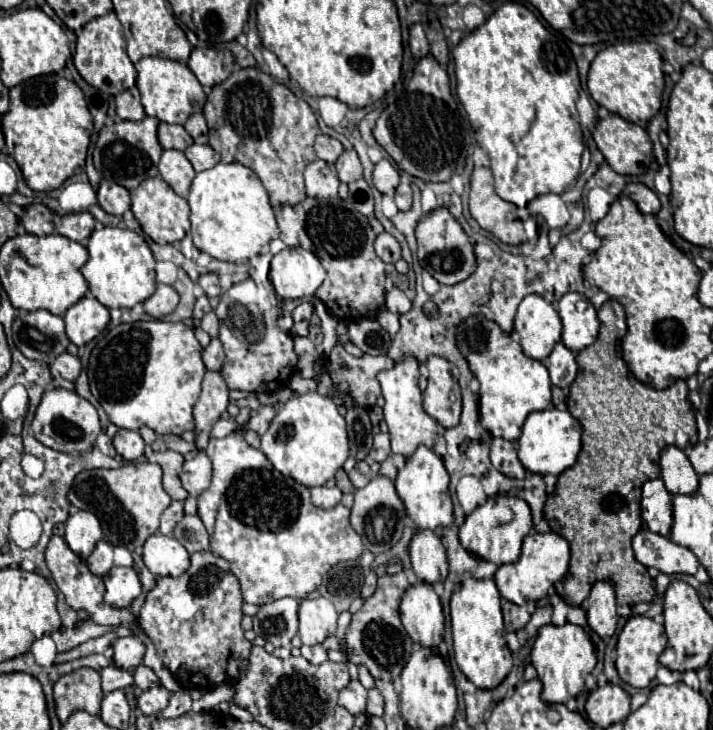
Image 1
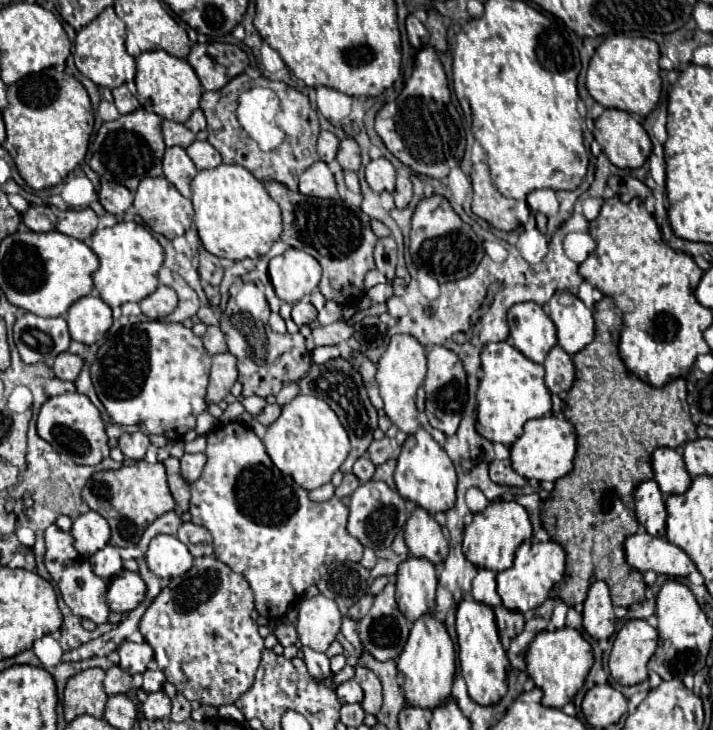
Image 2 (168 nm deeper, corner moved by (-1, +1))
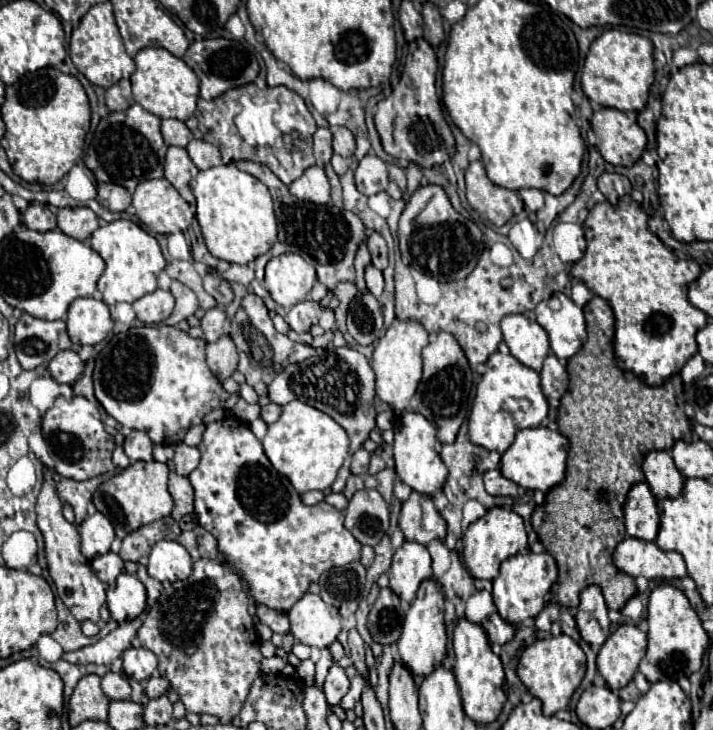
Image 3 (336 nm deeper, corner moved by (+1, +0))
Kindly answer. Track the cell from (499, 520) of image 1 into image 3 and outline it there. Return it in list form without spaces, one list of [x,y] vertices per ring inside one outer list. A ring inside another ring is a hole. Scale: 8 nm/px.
[[[492,507],[482,519],[476,519],[474,523],[470,523],[470,527],[462,537],[462,543],[464,543],[462,563],[466,565],[470,575],[478,579],[488,579],[488,581],[498,577],[500,563],[504,559],[508,559],[510,555],[528,551],[528,537],[526,537],[522,517],[504,507]]]

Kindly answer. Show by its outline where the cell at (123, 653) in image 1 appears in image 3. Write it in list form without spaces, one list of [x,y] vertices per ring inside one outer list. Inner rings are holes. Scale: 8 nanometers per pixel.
[[[130,647],[122,653],[122,661],[124,661],[124,673],[130,679],[136,681],[144,681],[152,675],[152,671],[158,667],[158,659],[152,651],[144,649],[144,647]]]

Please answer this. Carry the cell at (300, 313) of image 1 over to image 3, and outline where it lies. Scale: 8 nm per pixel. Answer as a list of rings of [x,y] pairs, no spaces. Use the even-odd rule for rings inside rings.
[[[306,299],[294,305],[284,319],[296,333],[304,333],[304,331],[310,331],[310,327],[318,323],[318,309],[310,299]]]

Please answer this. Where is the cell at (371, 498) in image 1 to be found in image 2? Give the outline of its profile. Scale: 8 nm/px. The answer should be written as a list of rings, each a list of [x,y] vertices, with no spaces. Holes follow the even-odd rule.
[[[370,480],[362,484],[352,496],[350,496],[350,516],[348,516],[348,532],[360,540],[362,546],[368,546],[372,550],[388,548],[398,534],[398,530],[406,522],[406,502],[400,494],[396,494],[388,484]]]

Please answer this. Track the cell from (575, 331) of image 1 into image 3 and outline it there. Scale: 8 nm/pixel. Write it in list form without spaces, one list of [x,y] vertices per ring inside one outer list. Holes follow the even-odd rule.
[[[556,293],[556,297],[560,297],[562,301],[560,311],[552,311],[546,305],[546,301],[542,301],[534,309],[534,313],[536,313],[536,321],[546,329],[550,337],[552,353],[564,361],[570,359],[574,353],[578,353],[588,333],[586,333],[586,319],[582,309],[564,293]]]

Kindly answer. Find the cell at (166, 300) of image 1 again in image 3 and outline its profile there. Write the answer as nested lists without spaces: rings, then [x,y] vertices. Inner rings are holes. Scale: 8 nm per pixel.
[[[156,289],[154,293],[148,293],[148,295],[140,297],[138,301],[134,301],[132,307],[136,311],[136,317],[142,323],[156,325],[156,323],[162,323],[172,313],[174,297],[172,297],[170,291]]]

